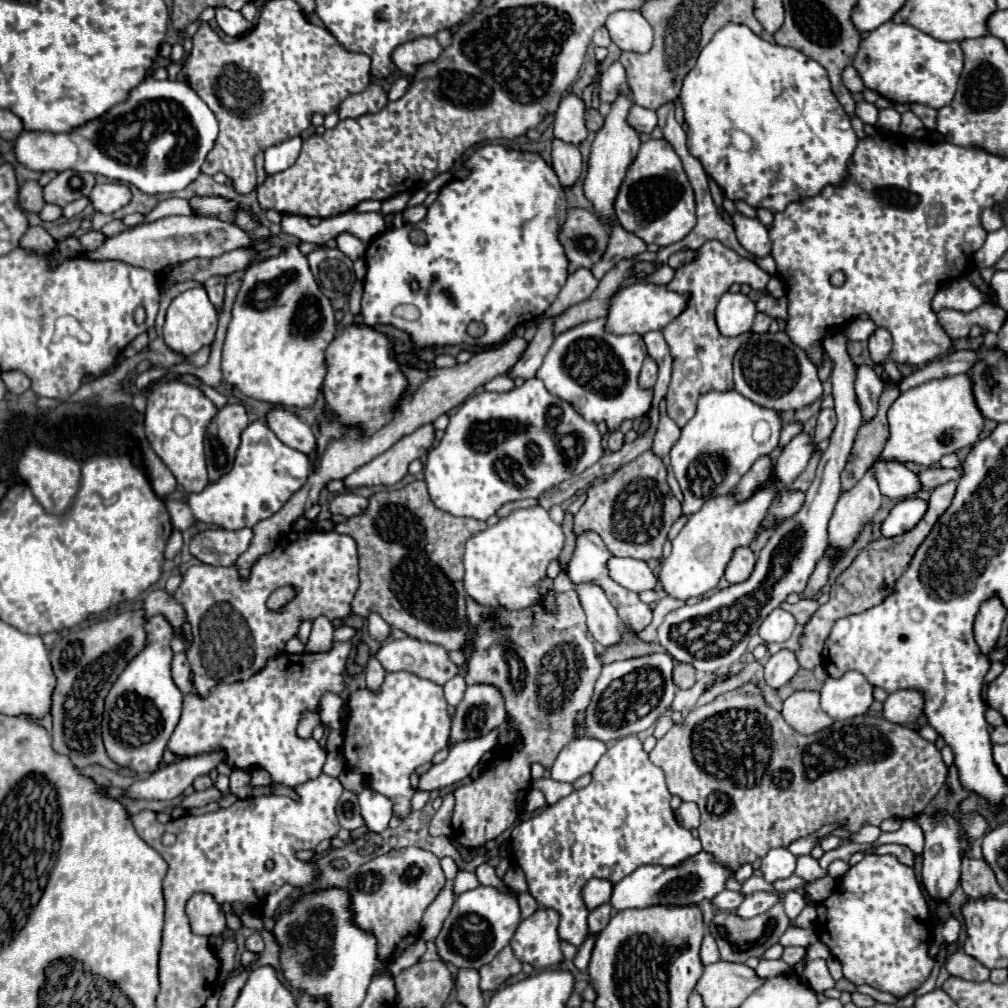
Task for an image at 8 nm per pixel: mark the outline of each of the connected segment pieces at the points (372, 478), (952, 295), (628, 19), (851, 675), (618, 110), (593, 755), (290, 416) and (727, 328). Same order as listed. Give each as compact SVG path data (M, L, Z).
M424 425L416 429L414 433L402 437L398 443L394 443L388 451L372 459L370 463L356 469L352 475L344 479L346 489L356 489L364 485L394 485L398 483L406 473L408 465L414 459L424 457L424 453L432 447L434 441L434 427Z
M958 279L950 285L940 287L940 291L936 293L936 297L932 301L932 309L940 311L940 309L948 307L948 309L968 313L968 311L984 305L986 301L996 301L996 293L982 291L982 289L974 287L968 279Z
M618 11L606 19L606 29L612 41L622 51L648 53L652 49L654 31L650 23L640 15L640 11Z
M848 671L840 679L828 677L820 689L822 709L832 719L852 719L864 715L872 701L872 685L858 671Z
M620 93L616 97L616 101L610 105L610 113L606 115L604 127L596 133L596 139L592 143L592 153L590 153L590 161L588 161L588 175L584 179L584 193L594 203L594 209L602 217L614 215L614 197L616 197L618 187L624 179L626 167L634 161L638 147L640 147L640 135L628 123L628 111L632 109L632 105L634 105L634 101L630 99L630 95Z
M576 737L558 753L550 769L552 779L574 783L578 777L590 773L604 753L606 753L606 743L600 743L600 739Z
M274 407L266 413L266 425L276 433L276 437L286 443L292 449L298 449L302 453L310 453L316 447L316 439L312 429L298 419L296 413L292 413L286 407Z
M724 293L716 307L716 323L722 335L738 337L754 325L756 303L744 293Z

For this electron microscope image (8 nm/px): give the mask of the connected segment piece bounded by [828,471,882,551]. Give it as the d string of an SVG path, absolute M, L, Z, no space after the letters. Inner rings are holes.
M866 471L866 477L850 489L850 493L840 495L834 515L828 525L830 547L838 547L842 551L850 549L858 539L862 527L874 517L880 509L882 495L872 471Z

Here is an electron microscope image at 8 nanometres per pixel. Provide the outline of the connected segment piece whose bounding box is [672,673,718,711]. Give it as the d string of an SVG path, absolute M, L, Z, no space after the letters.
M706 673L706 675L702 675L696 681L694 687L690 687L686 691L678 691L676 697L674 697L674 701L672 701L672 709L674 711L688 711L688 709L692 709L696 705L696 699L704 693L706 685L712 683L712 681L716 681L716 679L718 679L718 673Z

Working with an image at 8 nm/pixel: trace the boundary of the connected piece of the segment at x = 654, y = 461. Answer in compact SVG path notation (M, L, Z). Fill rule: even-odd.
M652 449L634 461L622 465L610 479L588 489L588 497L574 515L574 533L596 531L608 551L616 557L632 559L660 559L662 545L672 523L680 517L680 501L670 493L666 481L666 465Z

